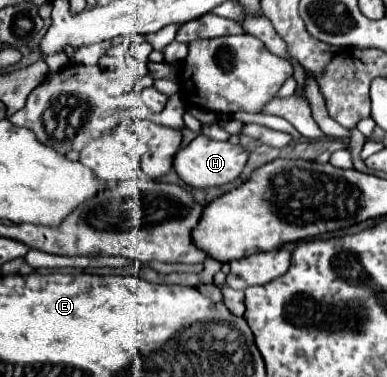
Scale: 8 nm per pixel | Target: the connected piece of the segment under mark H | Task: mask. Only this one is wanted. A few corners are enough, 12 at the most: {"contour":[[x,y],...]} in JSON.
{"contour":[[203,134],[175,154],[191,188],[239,178],[247,152]]}

